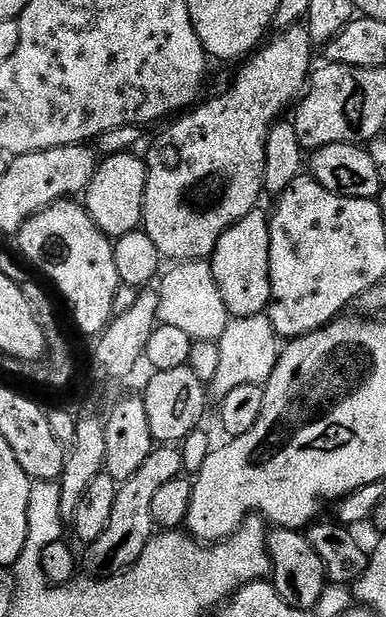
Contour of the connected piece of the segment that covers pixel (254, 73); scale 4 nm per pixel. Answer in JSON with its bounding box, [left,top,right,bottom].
[141,25,315,263]

